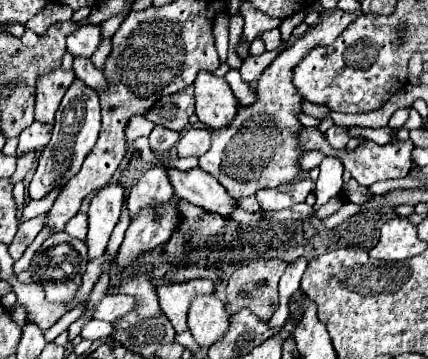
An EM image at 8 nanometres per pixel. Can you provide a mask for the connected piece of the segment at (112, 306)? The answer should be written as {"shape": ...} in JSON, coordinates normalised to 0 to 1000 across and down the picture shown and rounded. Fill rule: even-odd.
{"shape":[[[248,822],[224,850],[220,889],[271,894],[280,889],[280,877],[294,877],[294,866],[304,866],[308,855],[318,855],[318,833],[308,833],[308,822]]]}

